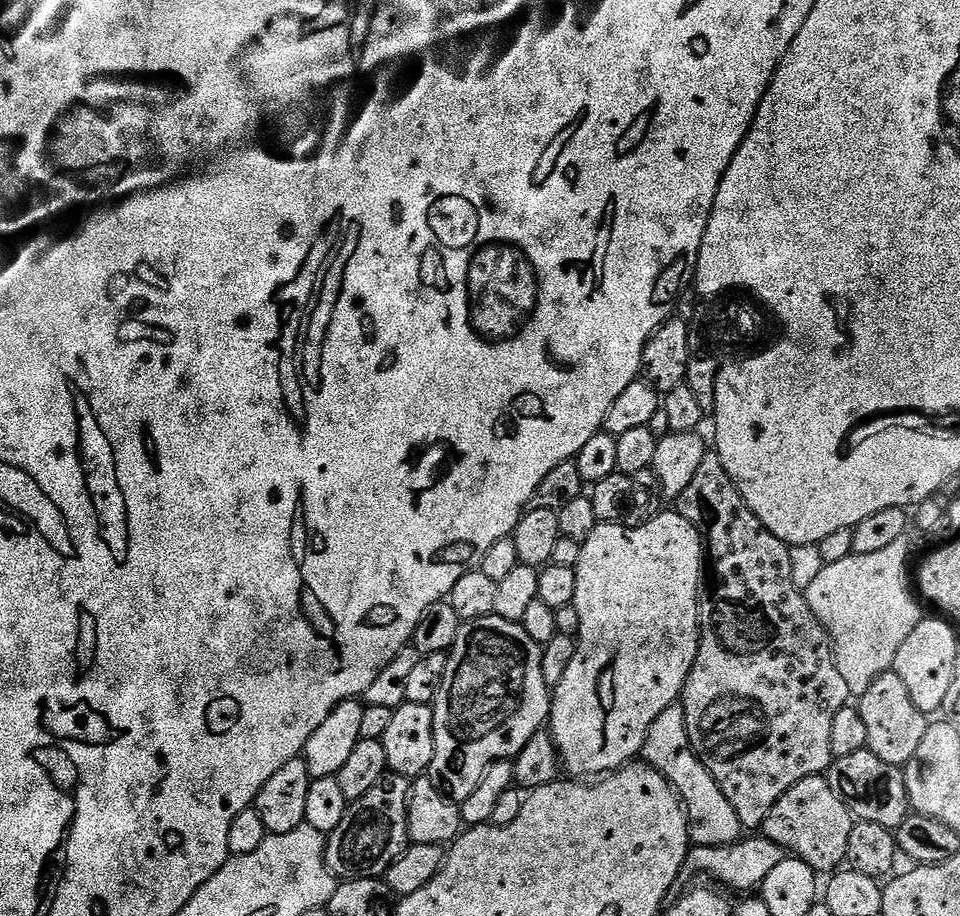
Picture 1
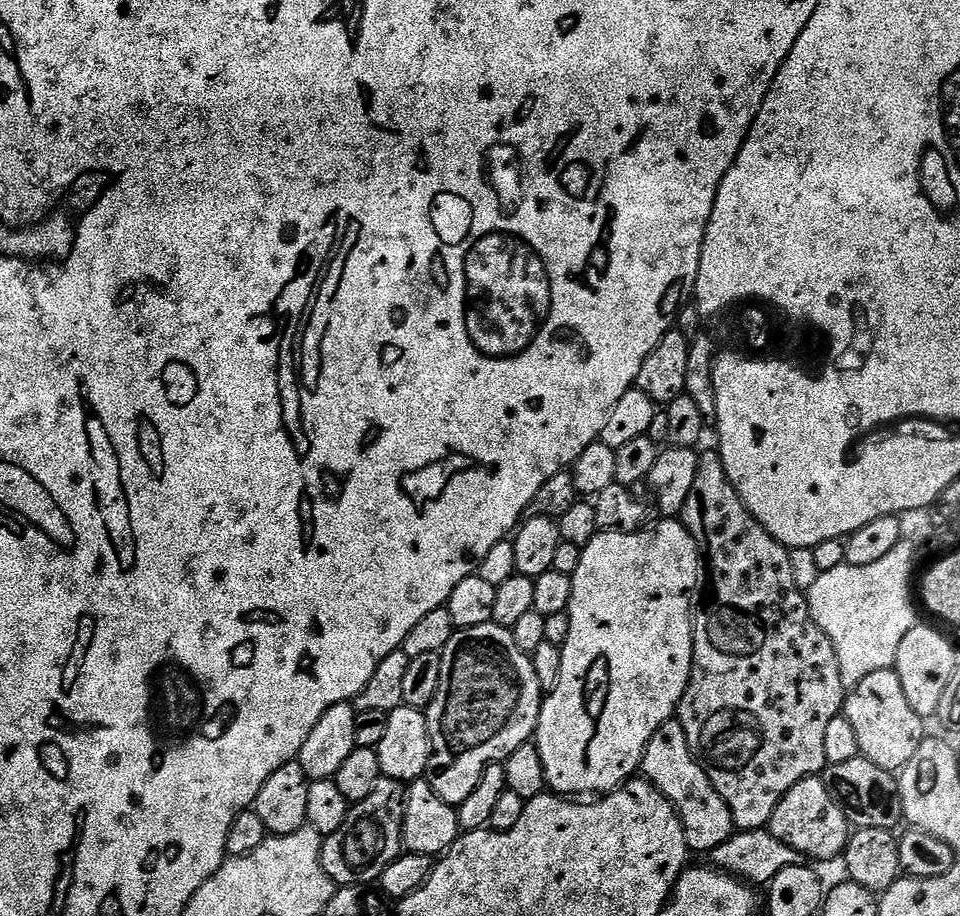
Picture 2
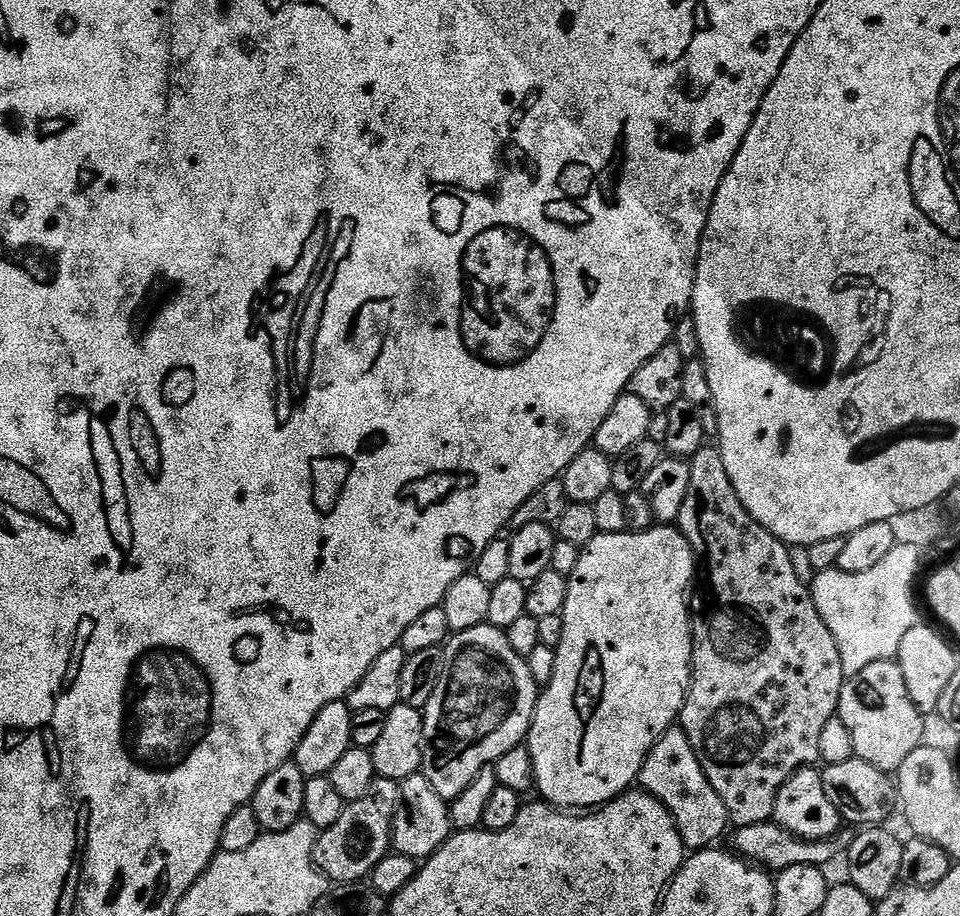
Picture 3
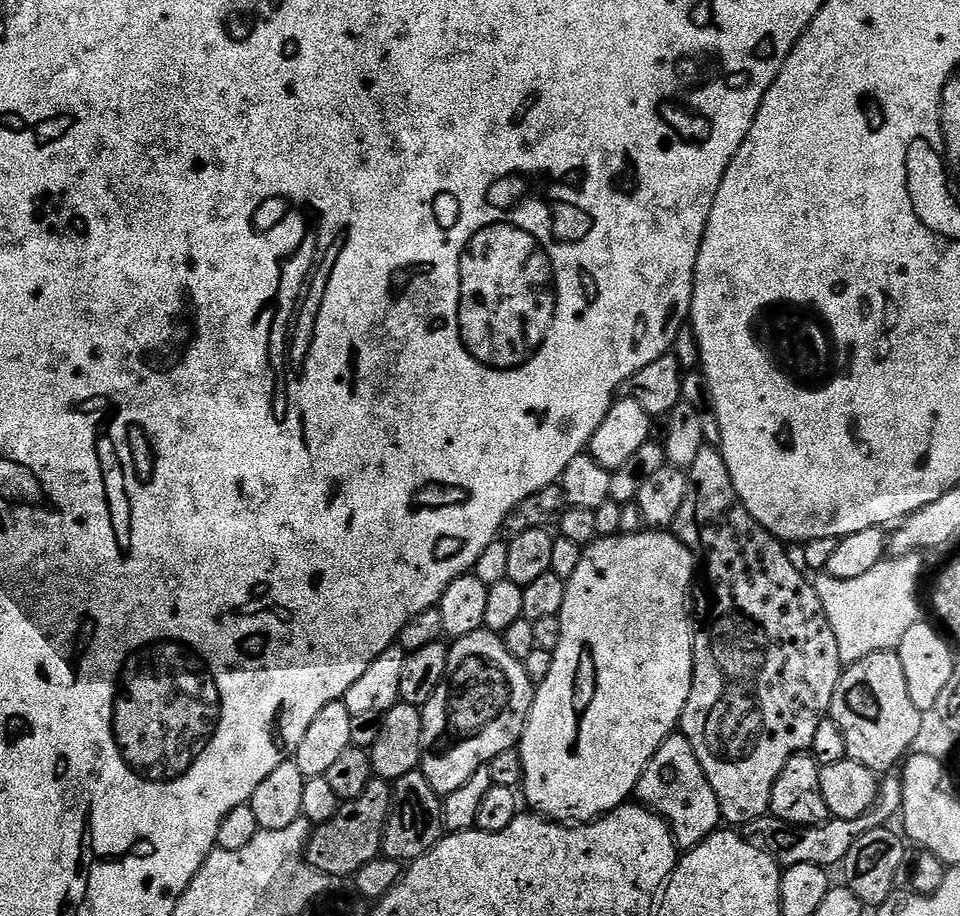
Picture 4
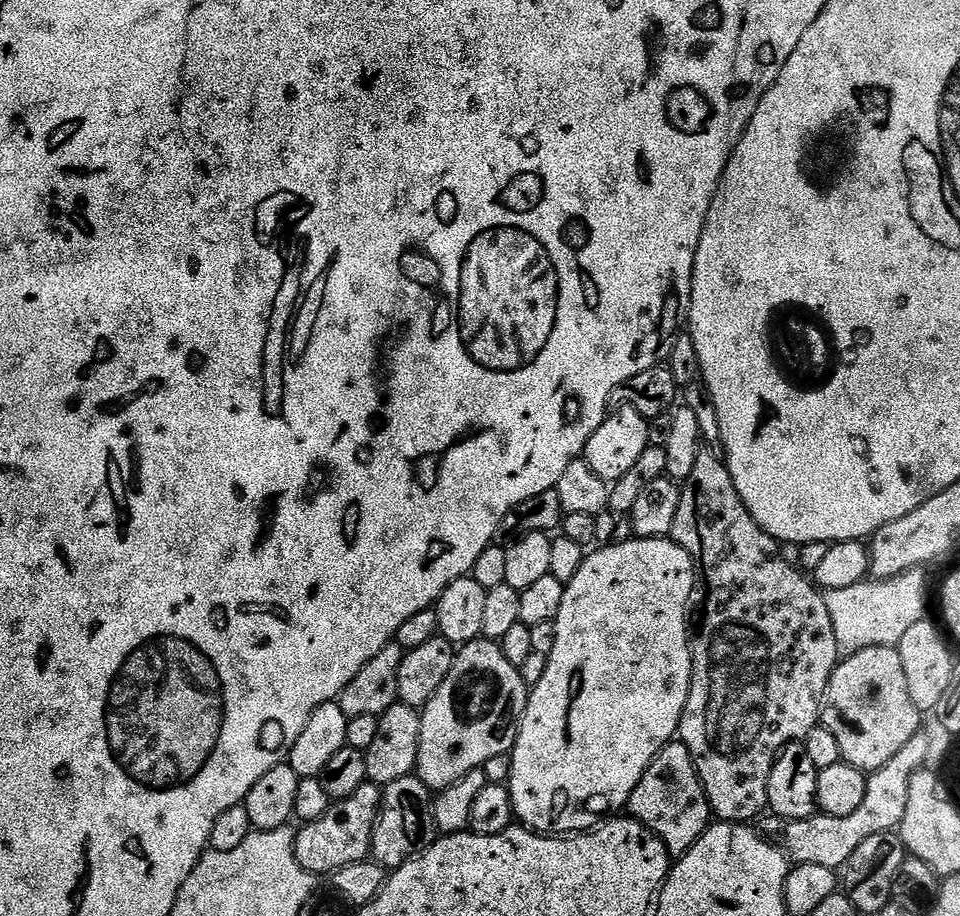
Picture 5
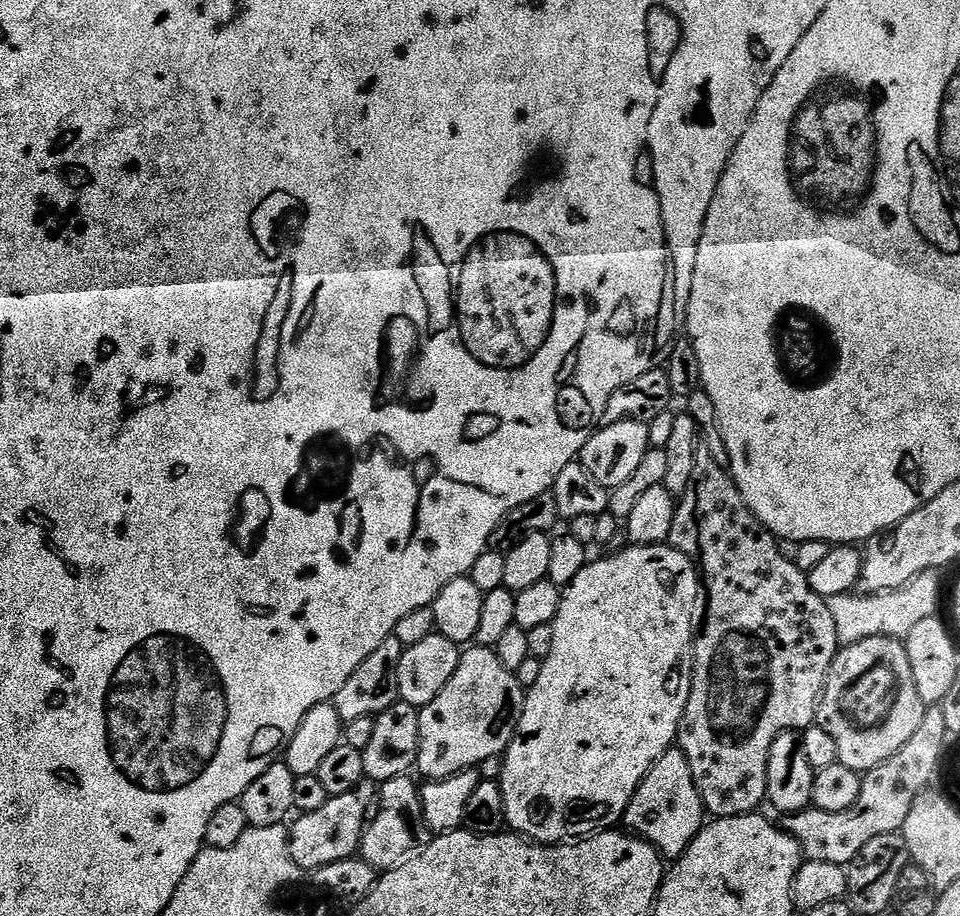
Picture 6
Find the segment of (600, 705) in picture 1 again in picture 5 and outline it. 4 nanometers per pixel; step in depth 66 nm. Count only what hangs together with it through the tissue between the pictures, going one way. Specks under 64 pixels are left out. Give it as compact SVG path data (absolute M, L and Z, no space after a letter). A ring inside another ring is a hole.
M635 538L621 544L609 542L585 555L582 566L578 566L578 574L570 583L564 585L562 610L558 610L558 618L554 621L556 637L554 650L548 658L546 674L542 674L542 682L531 685L528 693L528 705L524 717L520 720L520 729L516 745L510 753L512 769L508 775L507 789L512 796L512 810L515 819L525 828L541 834L583 834L594 828L627 805L630 794L634 794L634 786L642 782L642 774L654 762L654 758L667 744L673 743L677 735L680 719L688 701L688 691L692 685L692 646L690 632L688 636L688 603L692 600L692 591L698 588L698 569L692 556L682 546L678 546L671 538L663 540L637 540Z

